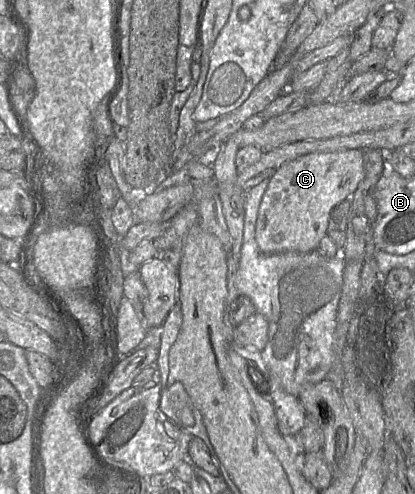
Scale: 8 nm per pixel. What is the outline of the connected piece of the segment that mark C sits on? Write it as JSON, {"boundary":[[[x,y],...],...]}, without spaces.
{"boundary":[[[360,149],[311,153],[284,163],[269,178],[268,187],[261,200],[255,228],[259,250],[264,254],[308,253],[316,250],[321,239],[327,235],[331,210],[343,200],[350,199],[364,176],[364,151]]]}

